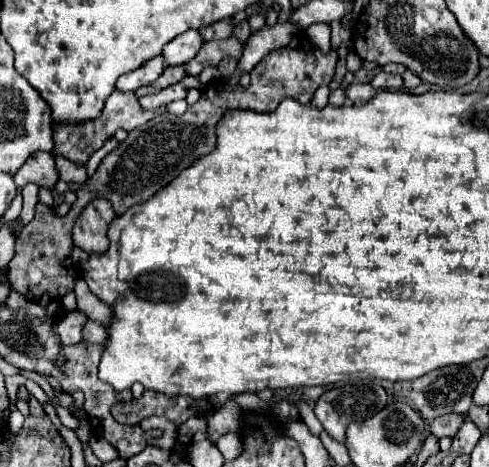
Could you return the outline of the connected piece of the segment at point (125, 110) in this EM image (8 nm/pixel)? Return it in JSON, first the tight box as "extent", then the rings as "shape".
{"extent":[53,90,153,164],"shape":[[[113,90],[113,94],[109,96],[103,112],[99,118],[95,120],[87,120],[87,122],[79,122],[79,124],[55,124],[53,128],[53,140],[55,140],[55,148],[53,148],[53,156],[63,156],[67,160],[73,160],[77,164],[85,164],[89,160],[89,156],[99,150],[119,128],[125,130],[133,130],[137,126],[143,126],[147,120],[153,118],[153,112],[147,112],[139,106],[137,96],[133,92],[121,92],[121,90]]]}

